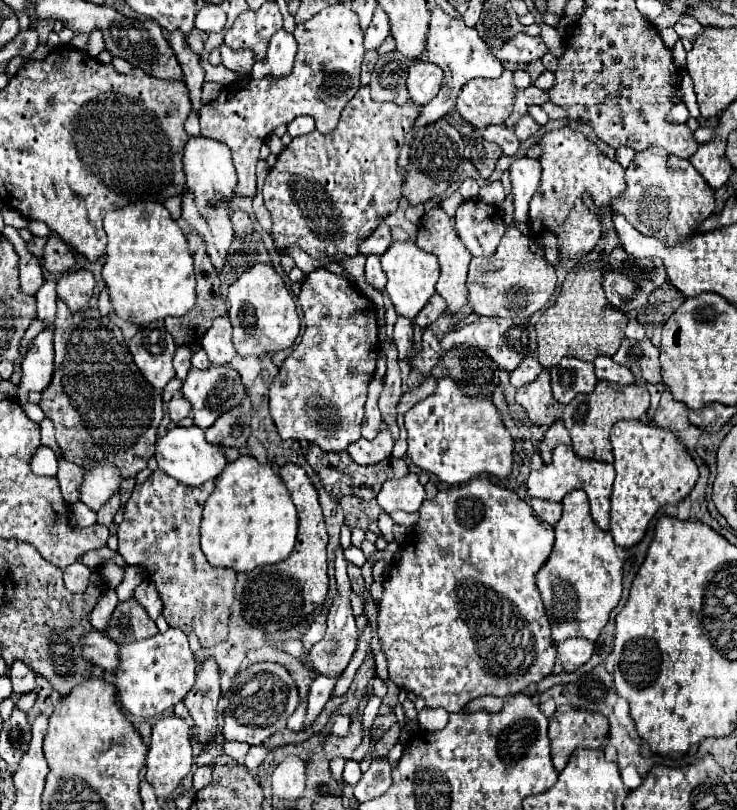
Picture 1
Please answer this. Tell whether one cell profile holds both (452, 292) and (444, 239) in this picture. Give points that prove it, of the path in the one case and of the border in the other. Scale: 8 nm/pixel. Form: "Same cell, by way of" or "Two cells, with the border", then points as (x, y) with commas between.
Same cell, by way of (455, 266)

